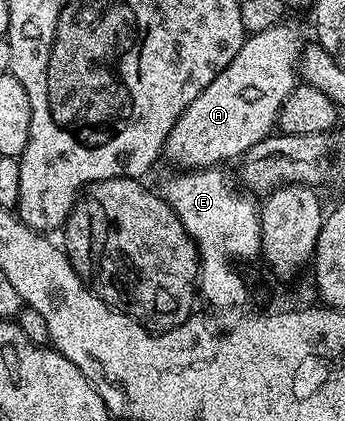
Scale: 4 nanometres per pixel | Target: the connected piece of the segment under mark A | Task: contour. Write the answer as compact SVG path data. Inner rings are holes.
M284 20L278 22L273 28L265 28L265 32L257 32L256 34L247 34L243 40L243 46L237 52L237 56L233 56L233 60L224 68L221 73L213 80L213 84L209 84L209 88L205 88L205 92L201 92L201 96L197 96L197 100L193 100L193 104L189 104L189 108L185 108L185 112L181 112L181 116L177 120L177 124L170 130L170 134L164 145L164 155L169 156L170 160L179 165L183 170L188 169L210 169L217 165L223 164L223 161L231 158L238 159L242 157L249 147L255 145L265 139L276 129L279 121L279 110L285 104L285 100L297 85L297 67L300 57L305 49L305 41L303 42L303 34L295 26L290 26L290 21Z

